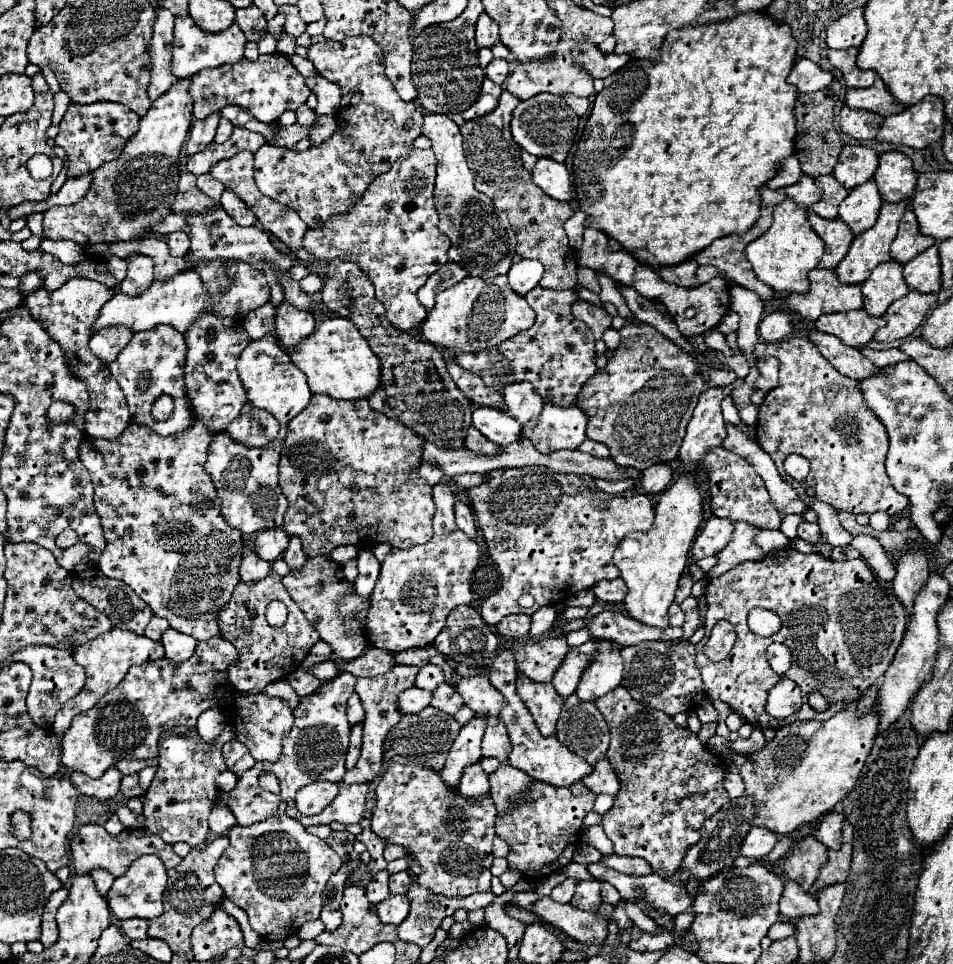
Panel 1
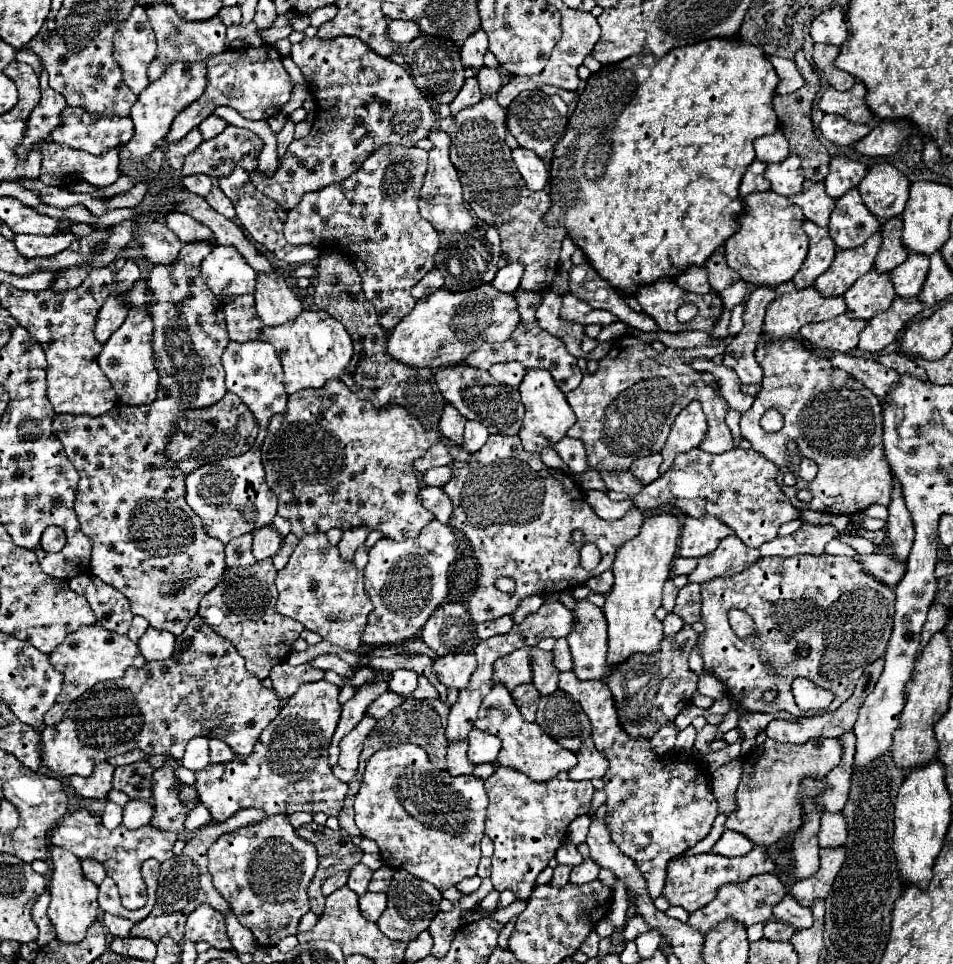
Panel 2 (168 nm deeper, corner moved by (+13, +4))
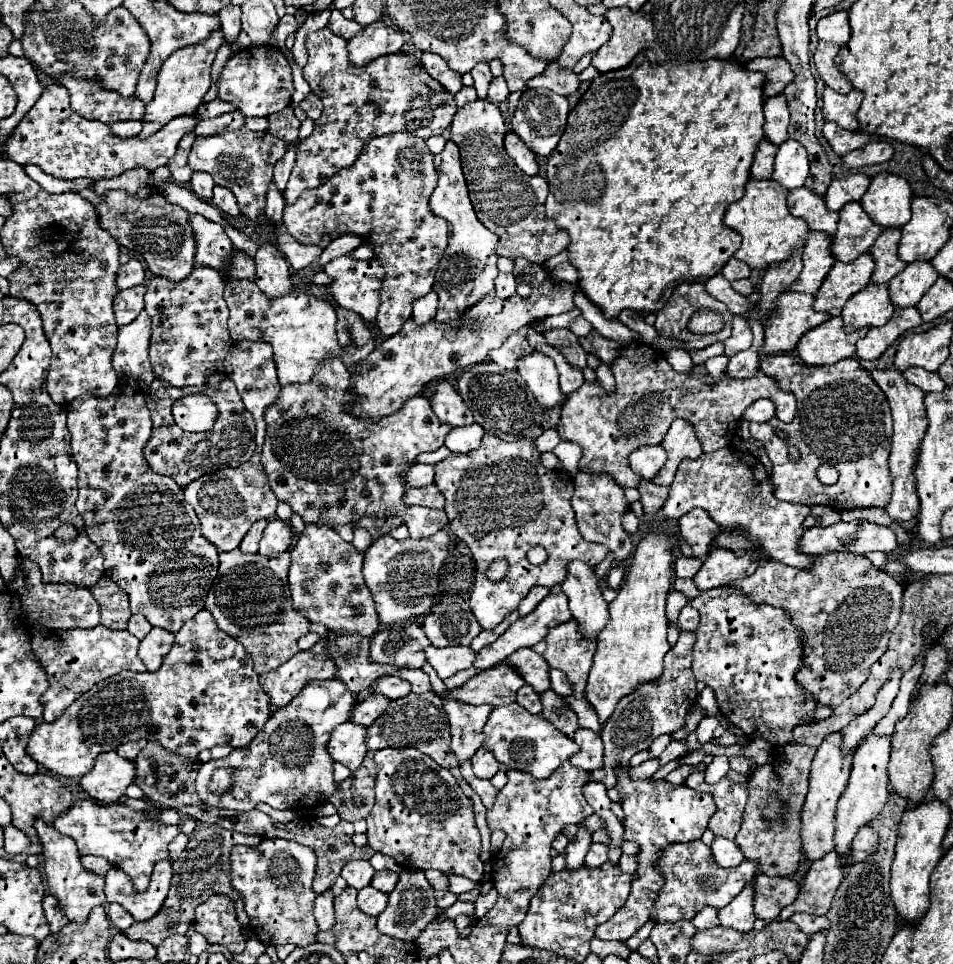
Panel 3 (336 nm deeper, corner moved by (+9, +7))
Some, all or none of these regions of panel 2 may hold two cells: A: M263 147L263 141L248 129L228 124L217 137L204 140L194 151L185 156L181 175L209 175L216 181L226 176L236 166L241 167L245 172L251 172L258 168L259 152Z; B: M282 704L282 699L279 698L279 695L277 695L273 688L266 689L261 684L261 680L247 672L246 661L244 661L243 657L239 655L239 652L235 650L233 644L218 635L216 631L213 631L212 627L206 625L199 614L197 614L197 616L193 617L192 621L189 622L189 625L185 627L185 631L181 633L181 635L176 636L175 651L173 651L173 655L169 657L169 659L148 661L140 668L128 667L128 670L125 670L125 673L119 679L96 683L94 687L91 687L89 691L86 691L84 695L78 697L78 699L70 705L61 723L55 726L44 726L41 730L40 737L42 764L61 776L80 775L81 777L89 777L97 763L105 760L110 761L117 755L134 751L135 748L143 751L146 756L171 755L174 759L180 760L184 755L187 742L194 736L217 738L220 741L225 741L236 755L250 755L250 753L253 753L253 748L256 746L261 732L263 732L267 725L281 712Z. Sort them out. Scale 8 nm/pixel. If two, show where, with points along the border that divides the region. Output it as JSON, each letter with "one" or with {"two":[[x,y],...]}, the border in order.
{"A":"one","B":"one"}

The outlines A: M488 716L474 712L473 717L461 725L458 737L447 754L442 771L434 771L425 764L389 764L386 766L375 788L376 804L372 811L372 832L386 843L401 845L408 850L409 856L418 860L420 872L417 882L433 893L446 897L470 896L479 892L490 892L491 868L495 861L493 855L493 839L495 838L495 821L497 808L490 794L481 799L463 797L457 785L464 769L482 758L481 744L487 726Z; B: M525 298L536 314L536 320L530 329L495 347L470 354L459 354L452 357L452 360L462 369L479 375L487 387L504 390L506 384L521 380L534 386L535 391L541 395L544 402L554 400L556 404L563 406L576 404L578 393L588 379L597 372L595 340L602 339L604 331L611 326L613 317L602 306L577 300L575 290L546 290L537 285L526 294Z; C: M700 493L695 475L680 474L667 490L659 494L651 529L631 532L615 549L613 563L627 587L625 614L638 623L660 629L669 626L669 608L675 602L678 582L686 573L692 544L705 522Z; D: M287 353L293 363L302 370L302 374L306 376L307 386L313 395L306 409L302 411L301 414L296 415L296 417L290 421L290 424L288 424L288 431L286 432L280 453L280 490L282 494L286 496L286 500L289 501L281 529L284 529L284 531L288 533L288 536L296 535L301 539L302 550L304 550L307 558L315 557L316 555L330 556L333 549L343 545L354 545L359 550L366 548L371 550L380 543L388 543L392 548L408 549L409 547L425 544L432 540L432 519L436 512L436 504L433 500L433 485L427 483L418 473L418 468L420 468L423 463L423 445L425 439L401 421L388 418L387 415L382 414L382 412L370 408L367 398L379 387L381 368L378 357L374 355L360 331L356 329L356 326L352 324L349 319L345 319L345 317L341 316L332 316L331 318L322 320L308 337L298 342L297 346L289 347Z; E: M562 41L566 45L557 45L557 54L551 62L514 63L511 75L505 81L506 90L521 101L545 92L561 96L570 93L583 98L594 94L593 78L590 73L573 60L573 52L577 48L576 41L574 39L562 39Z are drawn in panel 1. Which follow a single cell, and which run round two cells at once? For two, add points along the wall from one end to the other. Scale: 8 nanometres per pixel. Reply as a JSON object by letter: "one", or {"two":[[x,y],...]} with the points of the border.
{"A":{"two":[[439,772],[442,780],[452,789],[456,790]]},"B":{"two":[[576,299],[571,304],[570,313],[589,329],[595,339]]},"C":"one","D":{"two":[[313,394],[324,393],[330,397],[343,399],[366,398]]},"E":"one"}

